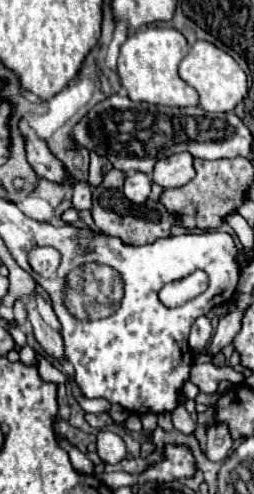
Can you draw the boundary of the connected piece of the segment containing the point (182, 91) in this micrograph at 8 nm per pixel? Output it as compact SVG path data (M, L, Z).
M144 26L130 34L122 44L118 56L118 76L128 92L128 98L176 108L198 106L200 104L198 92L178 76L178 64L186 54L188 54L186 38L174 28Z

